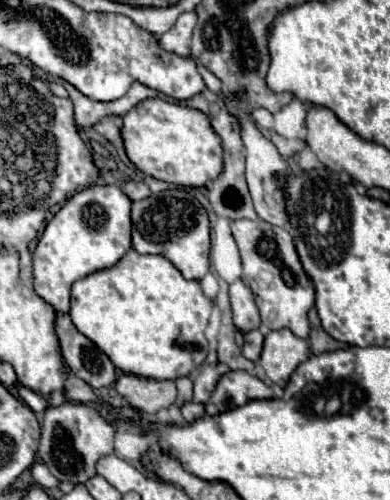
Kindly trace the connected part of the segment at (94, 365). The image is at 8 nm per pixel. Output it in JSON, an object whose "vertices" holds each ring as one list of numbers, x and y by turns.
{"vertices":[[57,314,55,332,59,336,61,354,71,374,85,380,93,390,109,388,115,384,115,366,89,338,85,338,75,328,69,314]]}

